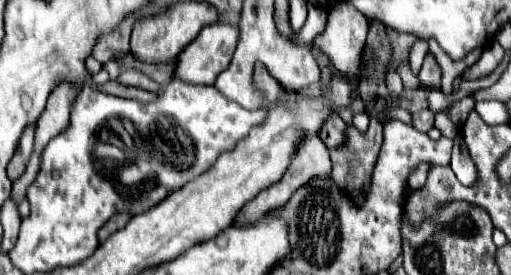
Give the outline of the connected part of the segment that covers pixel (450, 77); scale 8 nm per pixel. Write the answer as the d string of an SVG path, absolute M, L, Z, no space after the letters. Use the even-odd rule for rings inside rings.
M428 40L428 44L430 44L430 52L436 56L440 68L442 68L442 92L444 94L450 94L454 78L458 78L464 72L464 68L472 66L480 58L480 54L482 54L482 48L476 48L474 52L466 54L463 59L454 61L436 44L436 40Z

